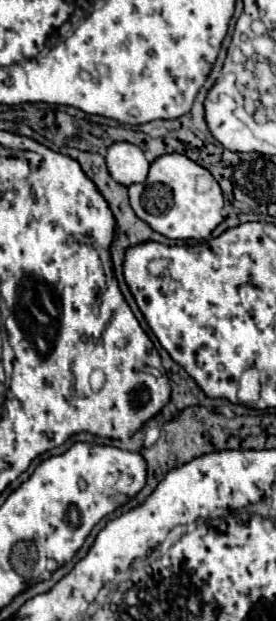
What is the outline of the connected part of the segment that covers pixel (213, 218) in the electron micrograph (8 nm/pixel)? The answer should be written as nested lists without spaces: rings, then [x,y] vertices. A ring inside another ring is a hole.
[[[179,153],[155,159],[147,179],[129,185],[129,201],[139,219],[169,239],[207,239],[223,221],[223,195],[219,183],[207,169]]]

